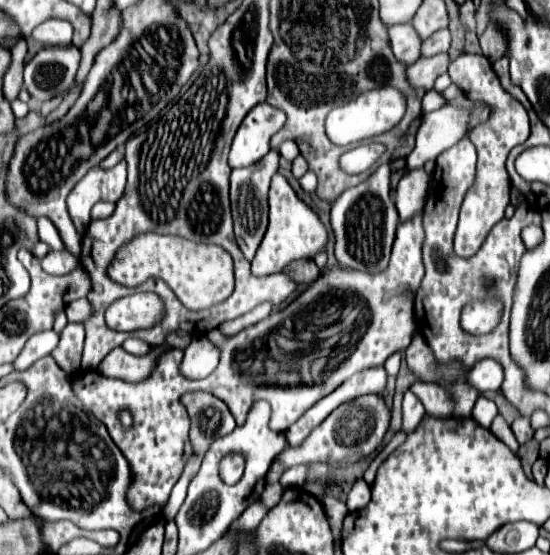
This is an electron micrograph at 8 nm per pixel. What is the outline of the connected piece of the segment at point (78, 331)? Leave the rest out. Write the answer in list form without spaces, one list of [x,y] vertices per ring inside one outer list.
[[[68,323],[60,333],[60,343],[56,351],[52,351],[52,357],[60,367],[80,369],[82,345],[84,345],[84,327],[80,323]]]

